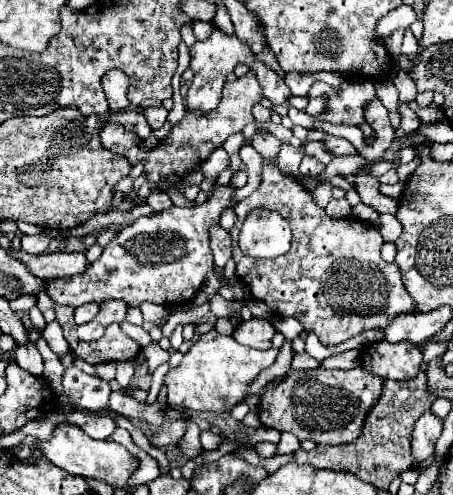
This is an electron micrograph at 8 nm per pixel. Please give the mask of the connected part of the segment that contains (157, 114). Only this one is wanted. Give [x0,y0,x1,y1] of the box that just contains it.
[143,106,167,130]

